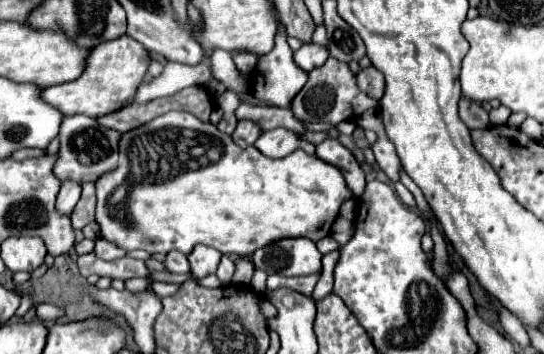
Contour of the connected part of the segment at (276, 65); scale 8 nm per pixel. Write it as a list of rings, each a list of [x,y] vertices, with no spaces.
[[[285,27],[277,33],[275,47],[269,55],[259,57],[259,63],[251,75],[253,95],[259,101],[271,101],[277,107],[291,107],[295,95],[307,83],[307,73],[293,63],[293,51],[287,45]]]

